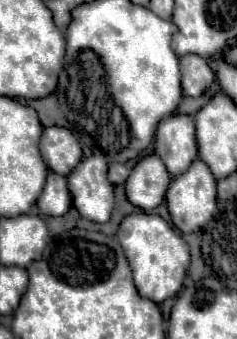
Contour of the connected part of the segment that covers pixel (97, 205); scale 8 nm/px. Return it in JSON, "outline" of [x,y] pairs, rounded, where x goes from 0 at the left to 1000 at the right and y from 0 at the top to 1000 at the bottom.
{"outline":[[[426,451],[359,463],[300,516],[283,546],[325,622],[401,658],[443,658],[477,622],[477,546],[451,528],[451,475]]]}

